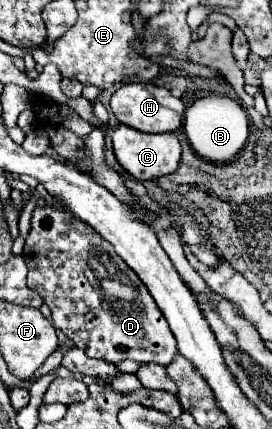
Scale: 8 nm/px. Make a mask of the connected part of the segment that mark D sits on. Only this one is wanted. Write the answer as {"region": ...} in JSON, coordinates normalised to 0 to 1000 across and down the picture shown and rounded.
{"region":[[[132,483],[81,594],[103,618],[103,669],[125,674],[184,716],[199,762],[228,767],[235,781],[265,790],[272,804],[294,809],[324,832],[412,846],[493,837],[610,855],[610,846],[625,846],[625,837],[640,837],[640,828],[654,823],[647,790],[603,734],[581,725],[559,688],[537,678],[537,664],[478,622],[463,622],[463,613],[449,613],[449,604],[390,557],[375,557],[331,524],[294,515],[257,492]]]}

